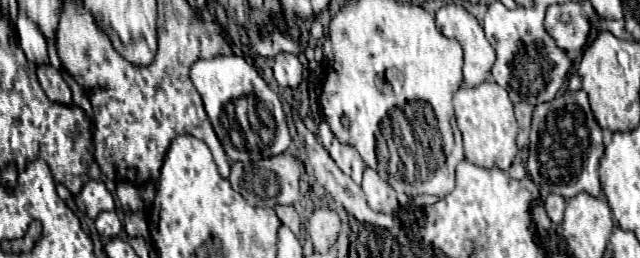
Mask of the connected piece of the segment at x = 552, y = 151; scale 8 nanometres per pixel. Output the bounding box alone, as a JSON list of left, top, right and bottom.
[526,90,602,198]

